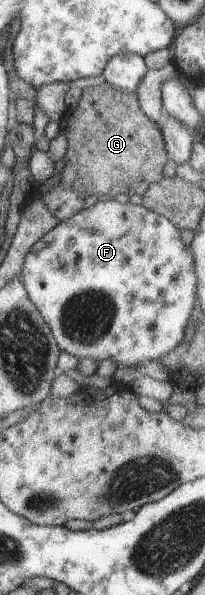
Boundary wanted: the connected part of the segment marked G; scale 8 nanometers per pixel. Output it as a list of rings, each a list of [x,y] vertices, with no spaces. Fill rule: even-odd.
[[[105,83],[99,86],[88,86],[83,89],[78,106],[68,109],[60,121],[62,129],[69,133],[69,149],[66,150],[66,165],[62,171],[62,182],[68,182],[79,189],[83,198],[90,195],[108,195],[114,199],[116,195],[142,196],[151,183],[161,180],[162,169],[170,158],[165,141],[158,124],[144,115],[140,109],[137,93],[125,92]]]

